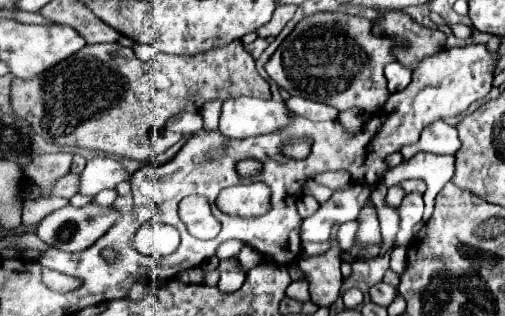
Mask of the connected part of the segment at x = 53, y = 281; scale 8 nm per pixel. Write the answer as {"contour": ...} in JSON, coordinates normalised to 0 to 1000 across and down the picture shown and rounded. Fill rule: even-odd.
{"contour":[[[85,851],[83,886],[103,918],[135,924],[160,905],[162,889],[154,880],[131,873],[113,858]]]}

